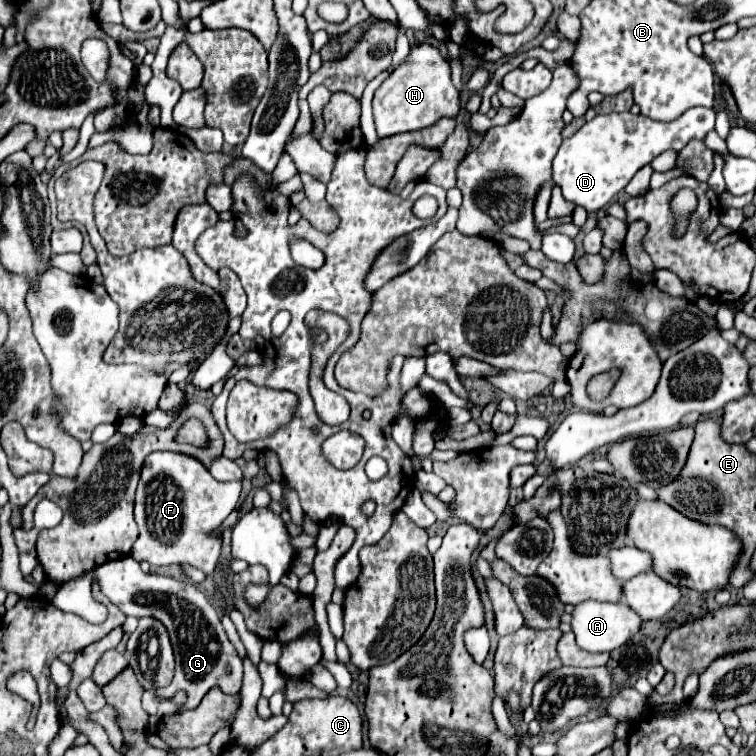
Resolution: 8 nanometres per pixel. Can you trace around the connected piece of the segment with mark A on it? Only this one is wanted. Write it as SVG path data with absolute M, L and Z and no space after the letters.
M587 600L583 604L577 604L573 610L573 620L571 620L571 628L577 636L577 644L583 650L589 652L611 652L623 644L627 644L627 640L631 640L631 636L635 636L635 632L639 632L641 628L641 618L635 610L627 608L625 602L597 602L597 600Z

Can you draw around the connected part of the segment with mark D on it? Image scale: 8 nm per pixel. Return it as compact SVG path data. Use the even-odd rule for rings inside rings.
M689 108L673 122L655 122L643 114L633 116L631 112L597 114L585 122L571 138L563 140L553 160L553 182L559 184L563 196L583 206L589 214L609 206L613 196L627 186L633 174L649 164L663 150L681 150L691 138L705 138L715 126L713 108Z

